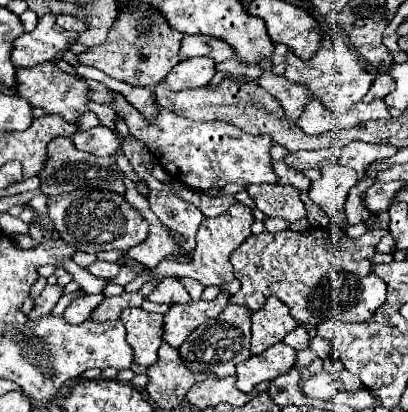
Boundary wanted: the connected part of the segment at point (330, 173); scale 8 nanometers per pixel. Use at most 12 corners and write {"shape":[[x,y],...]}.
{"shape":[[342,165],[320,169],[310,185],[310,199],[328,217],[344,207],[358,183],[354,169]]}

